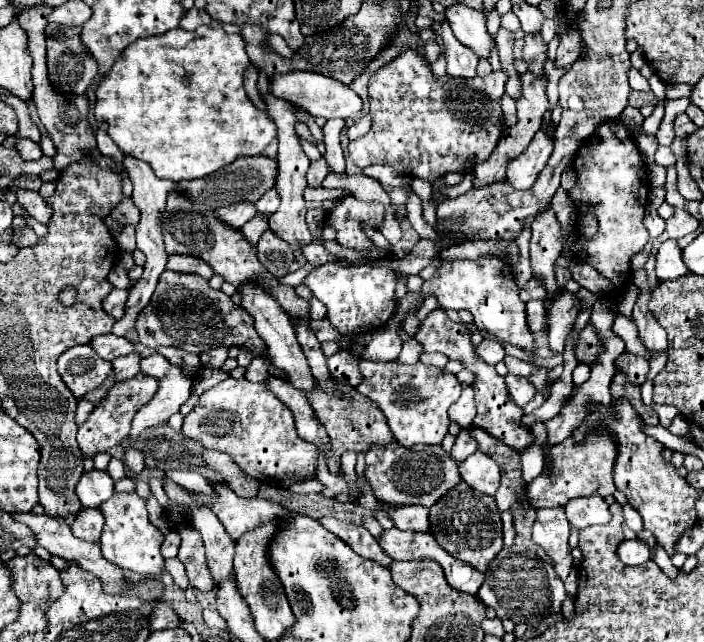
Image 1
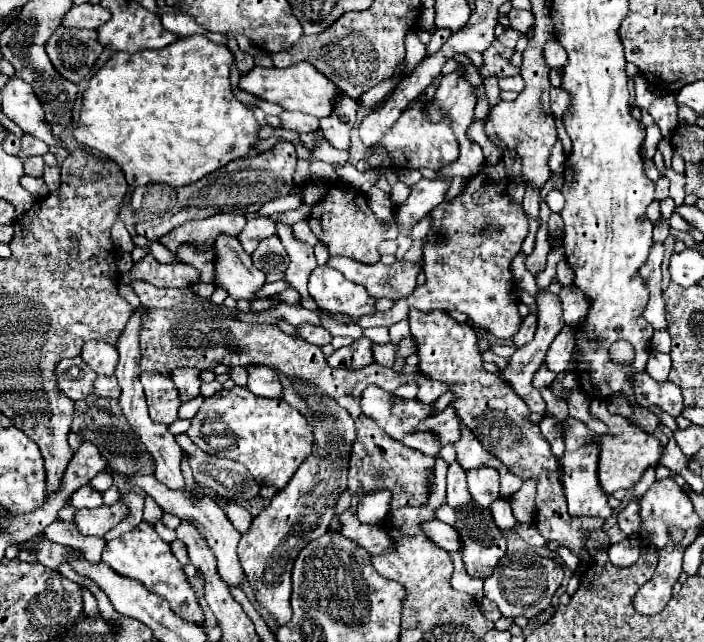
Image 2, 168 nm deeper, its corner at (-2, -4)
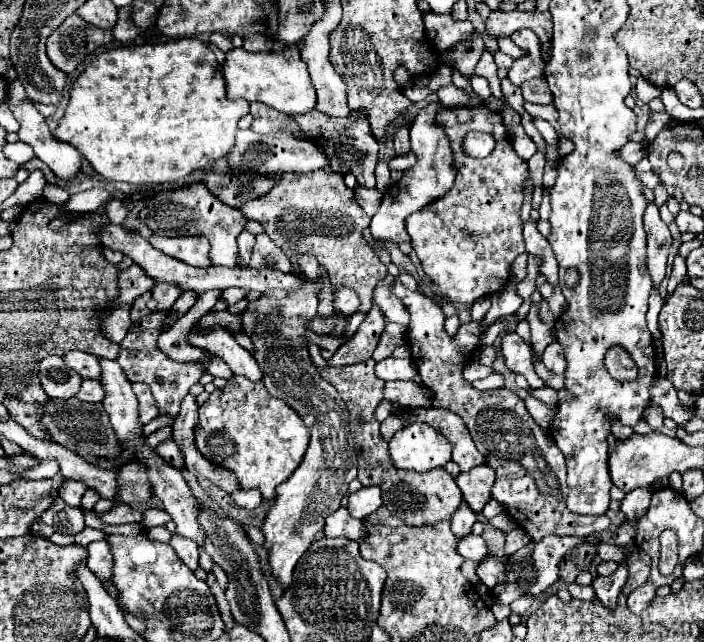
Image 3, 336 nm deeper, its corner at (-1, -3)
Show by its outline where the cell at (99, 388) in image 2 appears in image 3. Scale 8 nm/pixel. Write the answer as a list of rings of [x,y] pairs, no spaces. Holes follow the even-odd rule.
[[[83,379],[81,383],[81,389],[77,393],[77,399],[79,401],[89,401],[89,403],[97,403],[97,401],[103,401],[103,383],[101,381],[93,381],[93,379]]]

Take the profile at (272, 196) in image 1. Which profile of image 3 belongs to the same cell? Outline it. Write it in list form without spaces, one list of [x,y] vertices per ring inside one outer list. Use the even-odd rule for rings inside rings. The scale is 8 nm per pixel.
[[[243,231],[237,239],[239,243],[239,265],[241,267],[247,267],[249,265],[249,257],[251,257],[251,251],[253,251],[253,245],[255,245],[255,235],[249,233],[249,231]]]

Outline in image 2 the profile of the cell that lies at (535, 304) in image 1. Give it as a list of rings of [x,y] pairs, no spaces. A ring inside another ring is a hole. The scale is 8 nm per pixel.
[[[528,314],[522,324],[520,324],[520,330],[516,332],[516,336],[512,336],[516,348],[524,346],[526,342],[530,342],[534,338],[534,332],[536,332],[536,316],[534,314]]]

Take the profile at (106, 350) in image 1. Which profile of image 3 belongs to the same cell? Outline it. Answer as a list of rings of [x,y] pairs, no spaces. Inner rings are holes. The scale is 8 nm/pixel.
[[[69,351],[65,357],[67,367],[77,371],[83,379],[99,379],[101,367],[99,367],[99,357],[93,353],[85,351]]]

